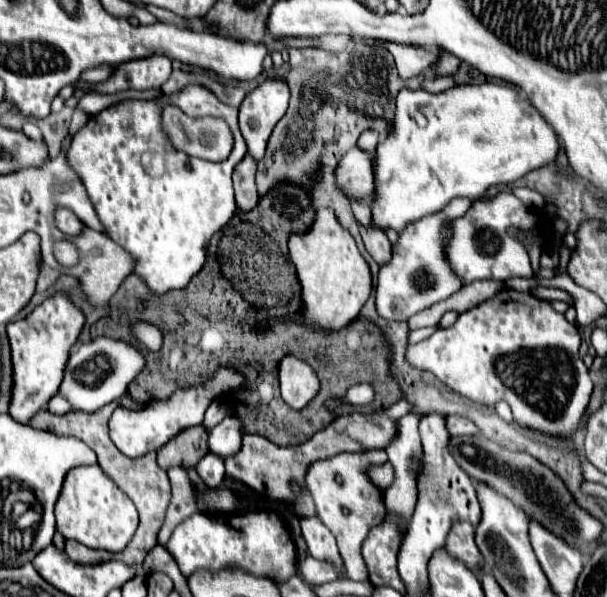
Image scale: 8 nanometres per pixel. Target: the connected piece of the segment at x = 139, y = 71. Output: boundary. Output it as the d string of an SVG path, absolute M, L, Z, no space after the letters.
M151 55L145 59L127 61L117 67L117 71L99 83L89 81L75 81L71 83L73 89L83 93L99 93L99 95L113 95L119 91L147 91L147 89L161 89L161 85L171 75L171 59L165 55Z

